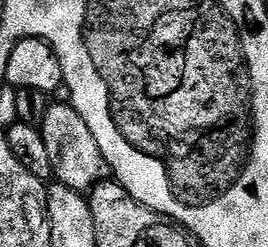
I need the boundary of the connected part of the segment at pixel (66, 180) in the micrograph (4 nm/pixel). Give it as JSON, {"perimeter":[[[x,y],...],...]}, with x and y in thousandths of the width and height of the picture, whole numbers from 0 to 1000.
{"perimeter":[[[187,417],[175,478],[160,478],[149,510],[160,579],[190,640],[198,729],[235,753],[265,753],[265,769],[325,785],[410,709],[407,660],[399,640],[384,640],[384,607],[369,607],[369,575],[354,575],[354,543],[340,543],[325,494],[310,494],[310,462],[295,462],[269,417],[239,417]]]}

